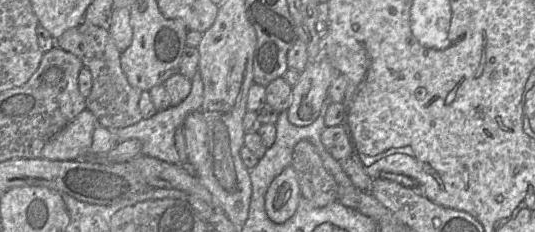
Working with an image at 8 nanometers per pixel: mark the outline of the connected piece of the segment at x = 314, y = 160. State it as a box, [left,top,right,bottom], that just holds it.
[291,139,339,208]

